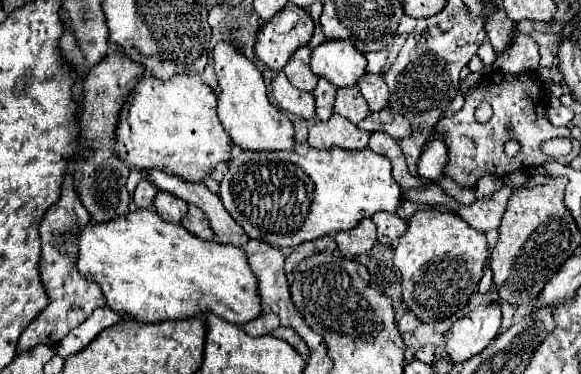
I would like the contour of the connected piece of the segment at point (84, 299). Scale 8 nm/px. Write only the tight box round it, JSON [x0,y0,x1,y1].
[18,175,106,353]

